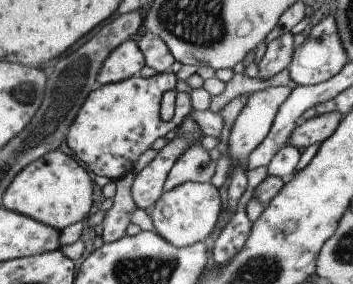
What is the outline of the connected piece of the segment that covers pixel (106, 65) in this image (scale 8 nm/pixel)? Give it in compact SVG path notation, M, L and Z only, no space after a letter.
M136 38L120 43L101 64L96 73L99 85L112 84L139 74L145 65L143 54L136 44Z

